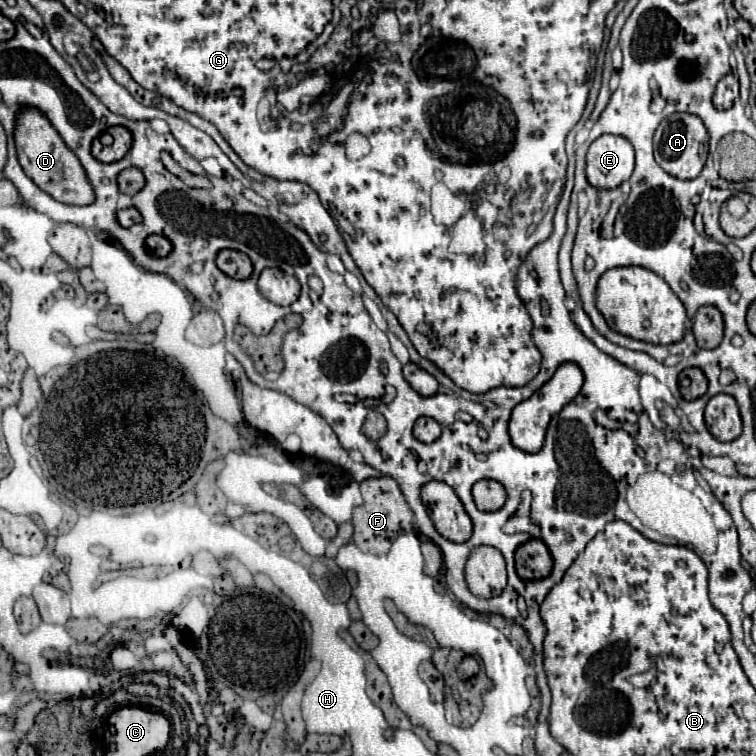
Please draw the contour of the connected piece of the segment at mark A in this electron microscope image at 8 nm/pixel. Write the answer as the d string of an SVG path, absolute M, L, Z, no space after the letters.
M675 112L659 124L655 138L653 138L653 146L655 146L655 160L667 174L671 174L679 180L693 180L699 176L699 172L705 166L709 134L699 116Z

